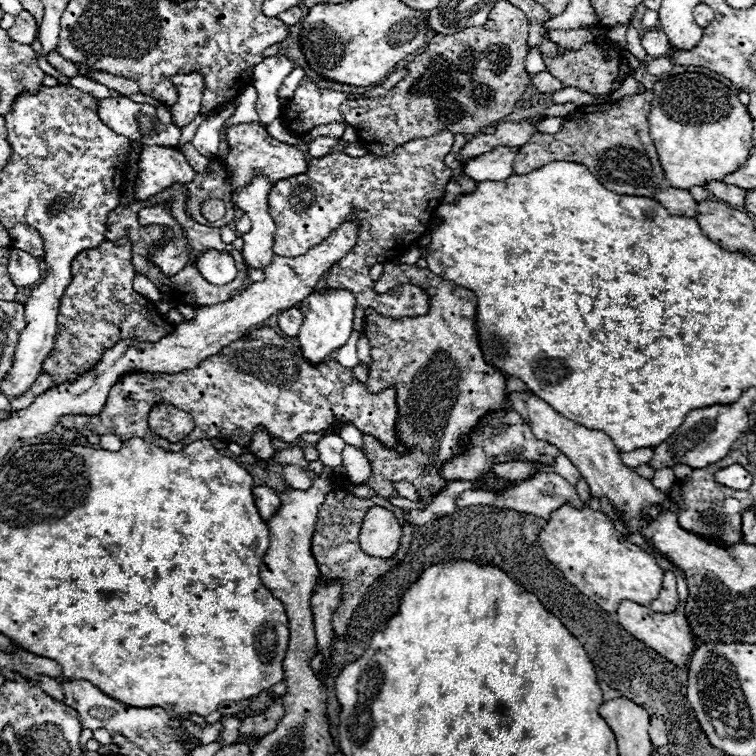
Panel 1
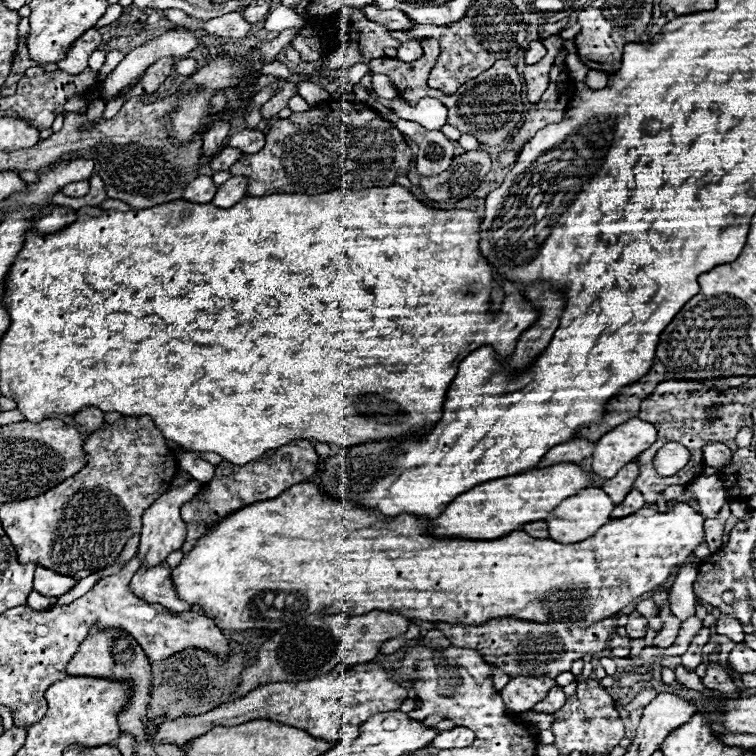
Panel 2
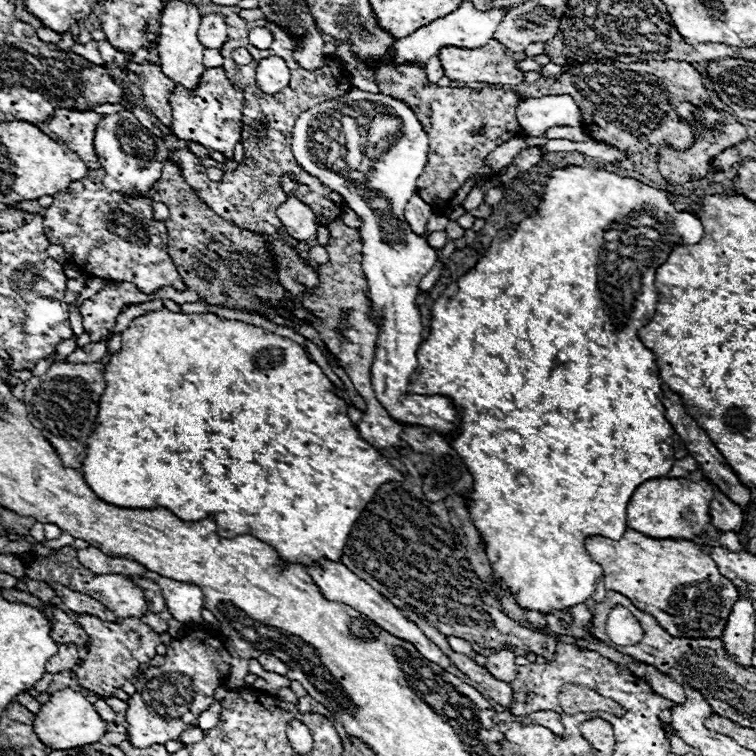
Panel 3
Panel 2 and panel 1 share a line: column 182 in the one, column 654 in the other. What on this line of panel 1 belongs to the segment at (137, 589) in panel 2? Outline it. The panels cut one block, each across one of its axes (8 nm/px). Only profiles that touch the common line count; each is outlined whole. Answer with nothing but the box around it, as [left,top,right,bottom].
[650,570,680,614]

